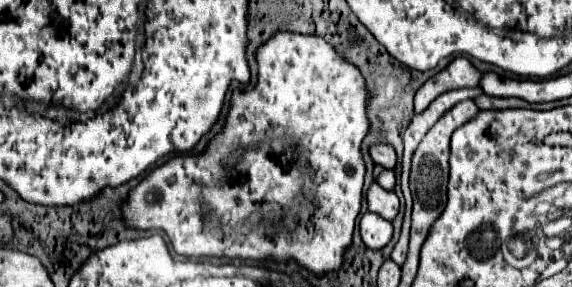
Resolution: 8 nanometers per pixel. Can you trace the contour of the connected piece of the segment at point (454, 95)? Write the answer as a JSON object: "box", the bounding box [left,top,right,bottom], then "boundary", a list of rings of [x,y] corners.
{"box":[402,89,482,171],"boundary":[[[456,89],[456,91],[448,91],[444,93],[444,97],[436,97],[436,101],[432,101],[432,105],[428,105],[428,109],[424,109],[422,113],[416,113],[404,133],[404,157],[402,157],[402,167],[404,171],[410,167],[410,157],[416,149],[416,145],[420,143],[420,139],[424,137],[424,133],[428,133],[428,129],[446,113],[446,109],[450,109],[452,105],[456,105],[458,101],[464,99],[474,99],[476,95],[480,95],[482,89]]]}

